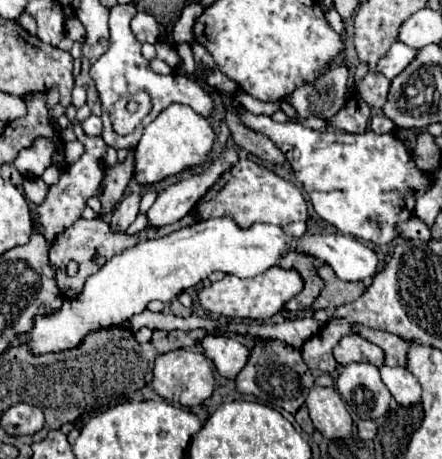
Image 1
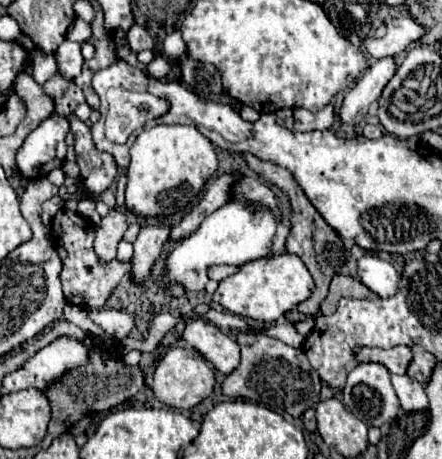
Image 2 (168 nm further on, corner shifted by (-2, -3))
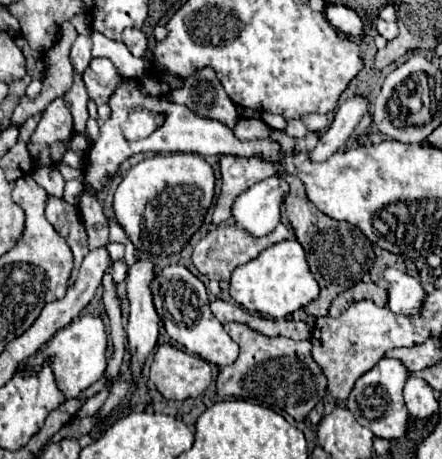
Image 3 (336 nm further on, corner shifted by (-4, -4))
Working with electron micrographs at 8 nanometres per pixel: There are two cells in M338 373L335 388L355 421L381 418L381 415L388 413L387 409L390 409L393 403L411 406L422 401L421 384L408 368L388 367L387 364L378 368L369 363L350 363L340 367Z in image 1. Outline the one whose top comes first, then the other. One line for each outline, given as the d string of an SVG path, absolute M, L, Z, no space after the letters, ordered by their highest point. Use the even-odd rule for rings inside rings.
M350 363L338 370L336 386L355 421L376 420L393 405L394 397L381 379L380 368Z
M380 367L383 383L394 397L395 405L411 406L422 401L422 387L413 373L404 367Z

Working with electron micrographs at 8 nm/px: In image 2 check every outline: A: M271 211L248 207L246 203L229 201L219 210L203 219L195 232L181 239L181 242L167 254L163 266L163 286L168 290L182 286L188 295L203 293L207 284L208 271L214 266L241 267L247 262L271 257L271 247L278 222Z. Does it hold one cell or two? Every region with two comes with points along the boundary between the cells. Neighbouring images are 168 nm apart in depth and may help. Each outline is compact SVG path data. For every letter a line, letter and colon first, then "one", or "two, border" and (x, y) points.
A: one

